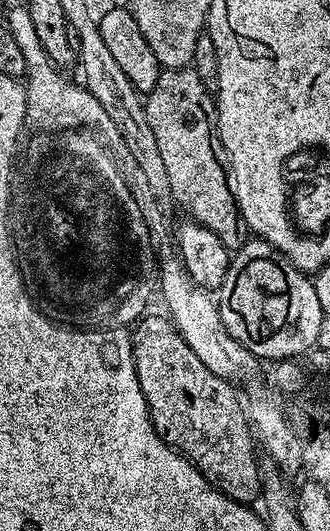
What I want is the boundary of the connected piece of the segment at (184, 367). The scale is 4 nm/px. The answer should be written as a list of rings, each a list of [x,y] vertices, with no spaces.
[[[150,316],[143,324],[135,323],[132,328],[134,365],[154,428],[166,444],[191,460],[200,474],[204,474],[206,481],[219,492],[239,502],[257,501],[263,487],[263,477],[260,475],[260,459],[254,453],[256,436],[246,419],[243,401],[238,401],[234,393],[235,385],[212,374],[212,370],[208,370],[208,366],[204,366],[204,362],[192,354],[192,346],[184,342],[169,319],[159,316]]]

